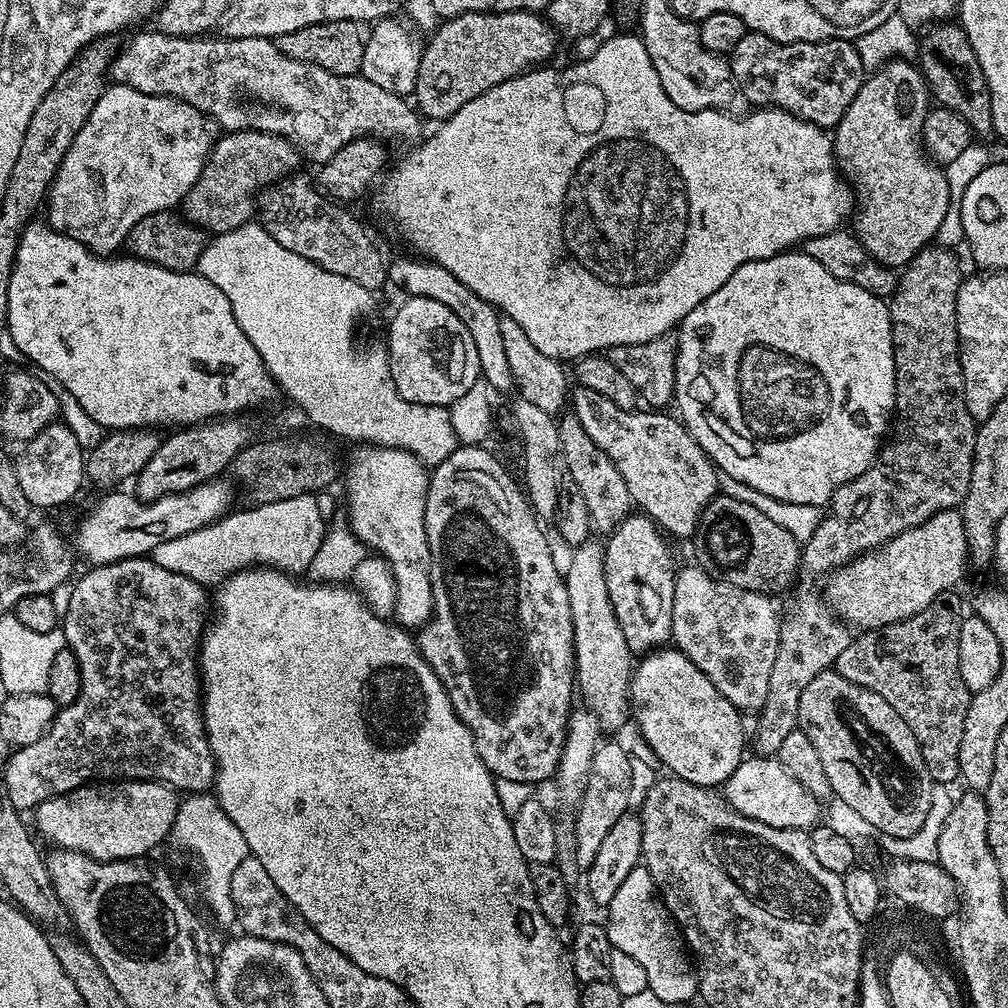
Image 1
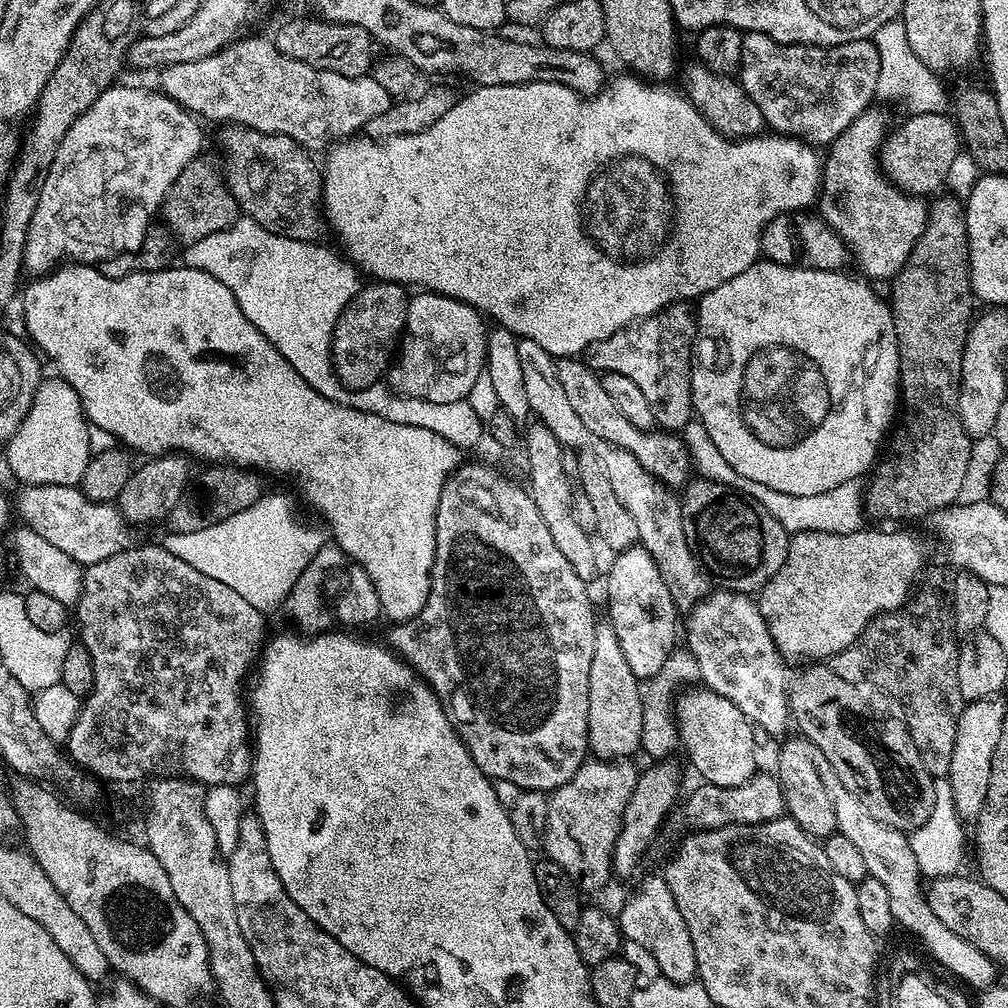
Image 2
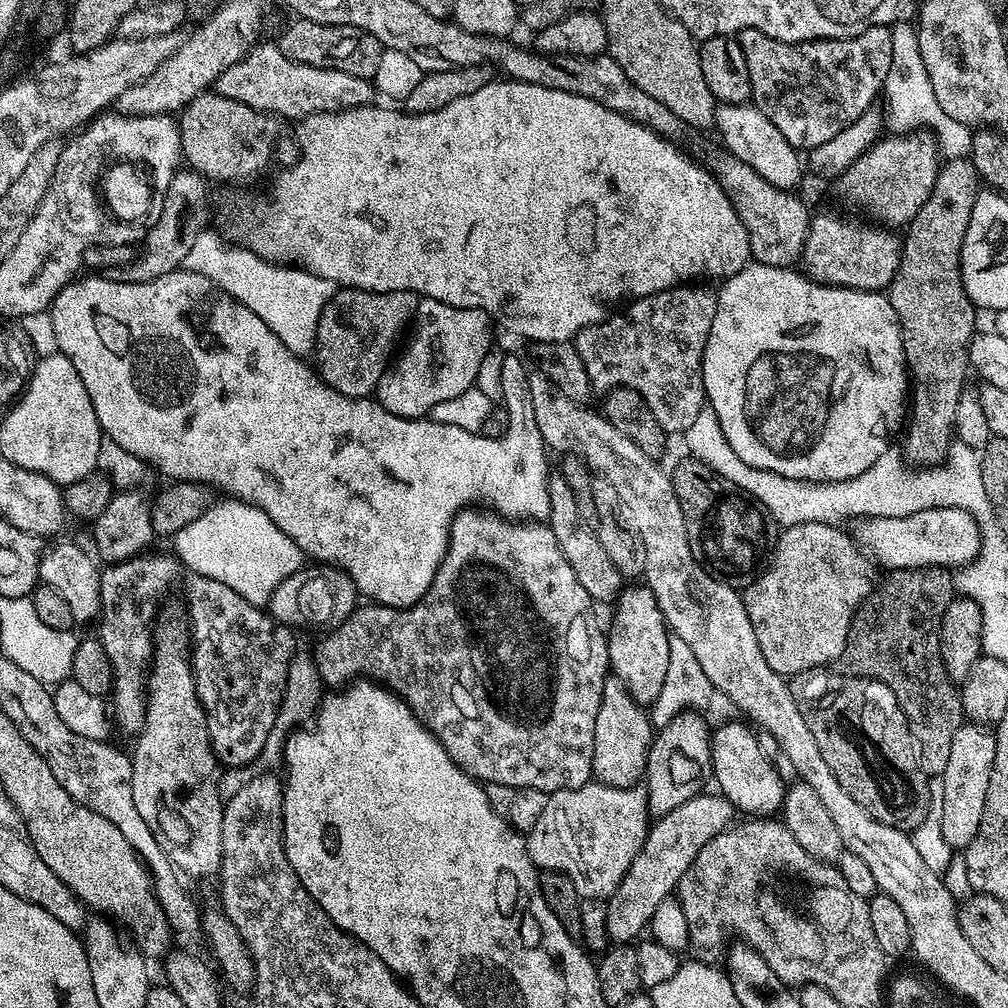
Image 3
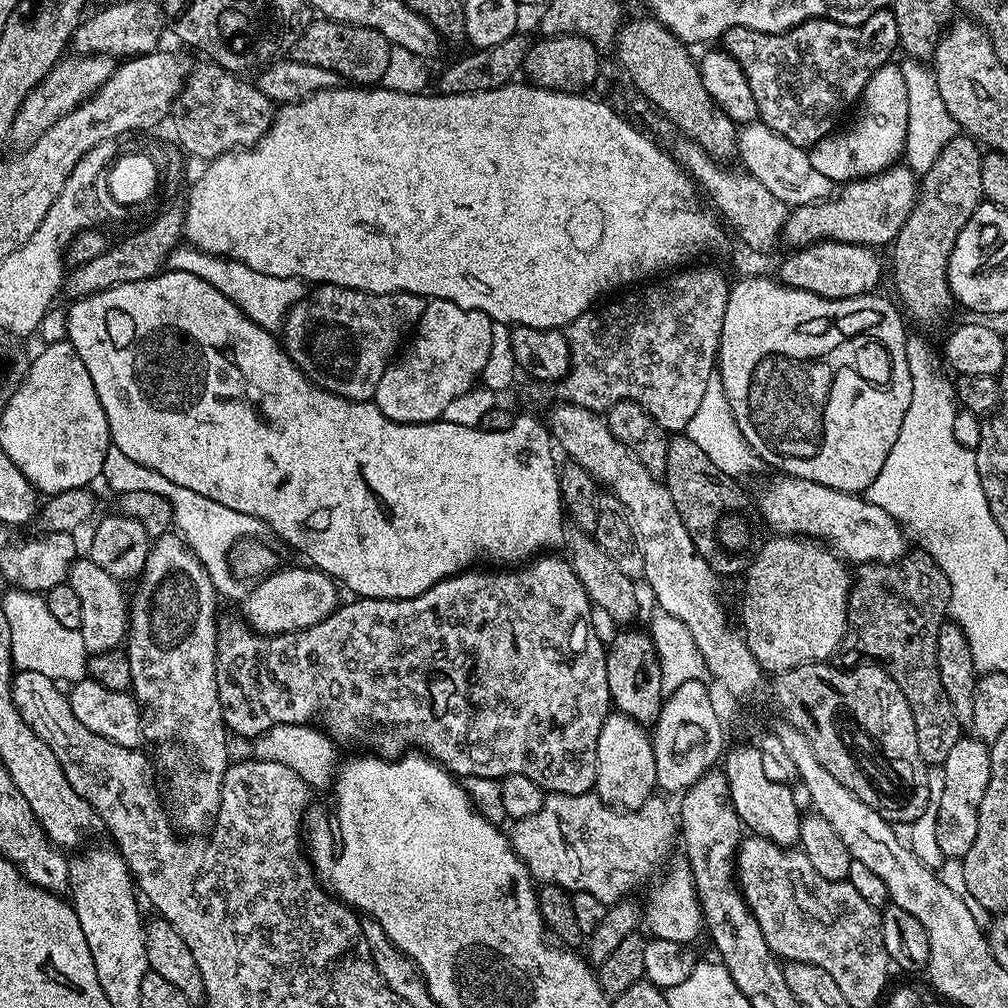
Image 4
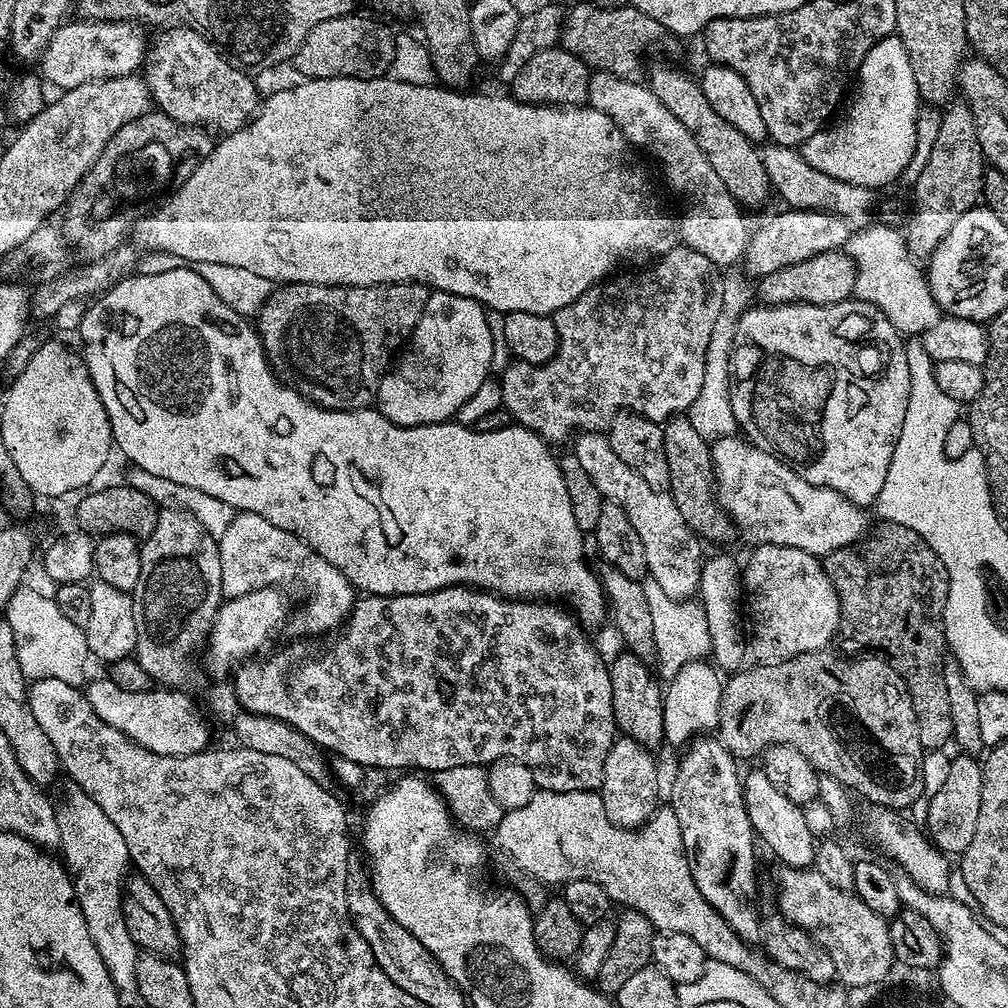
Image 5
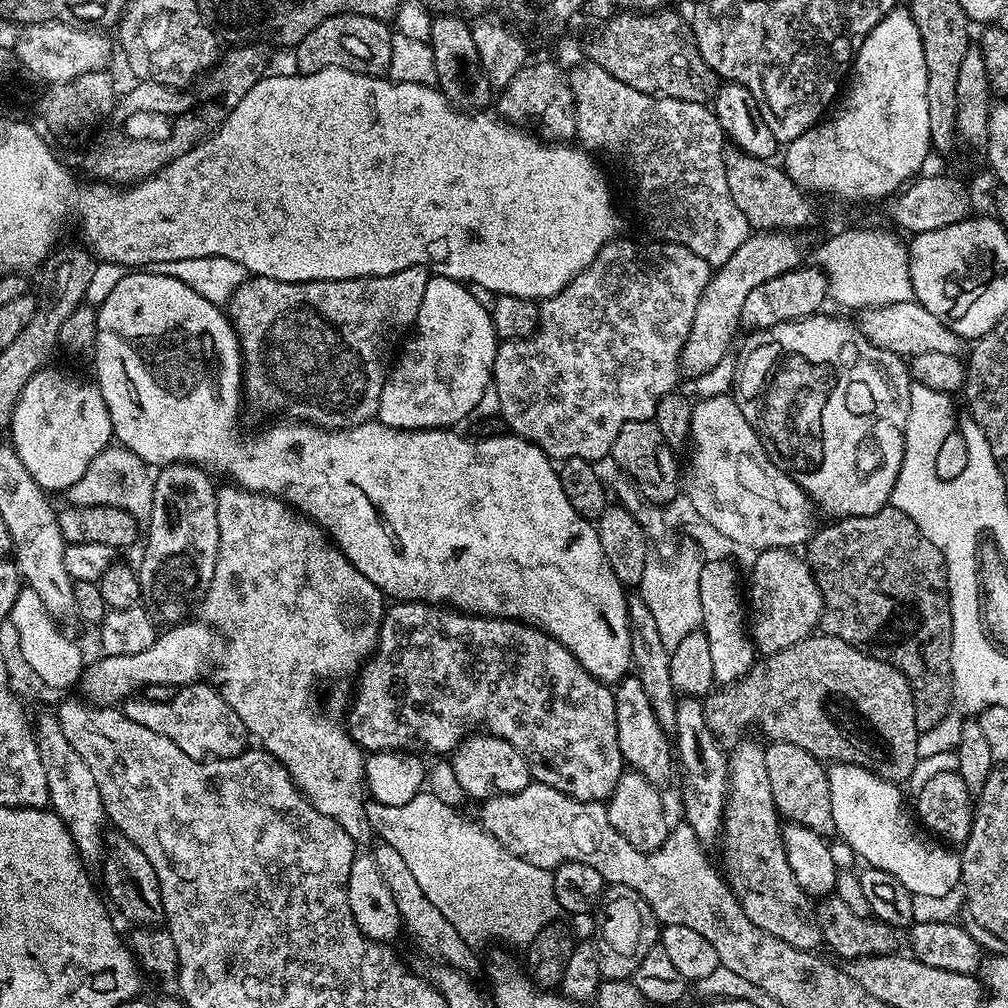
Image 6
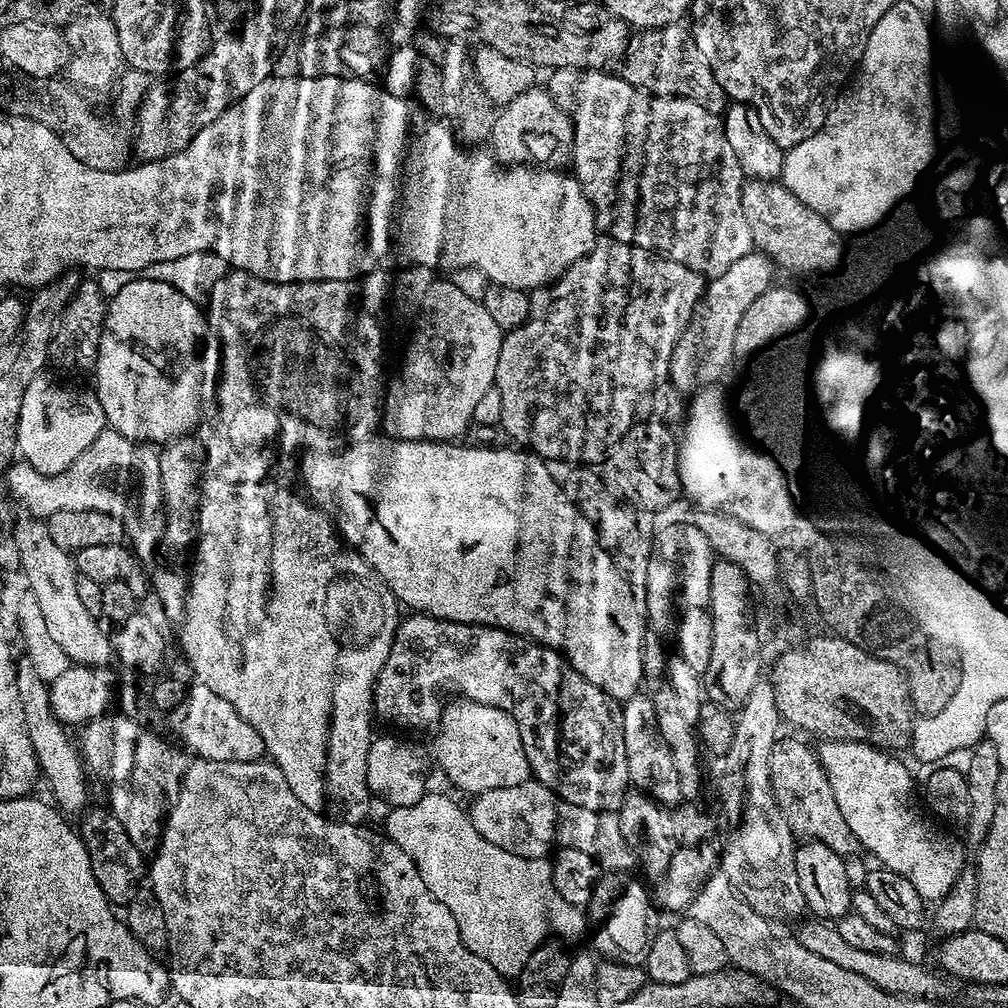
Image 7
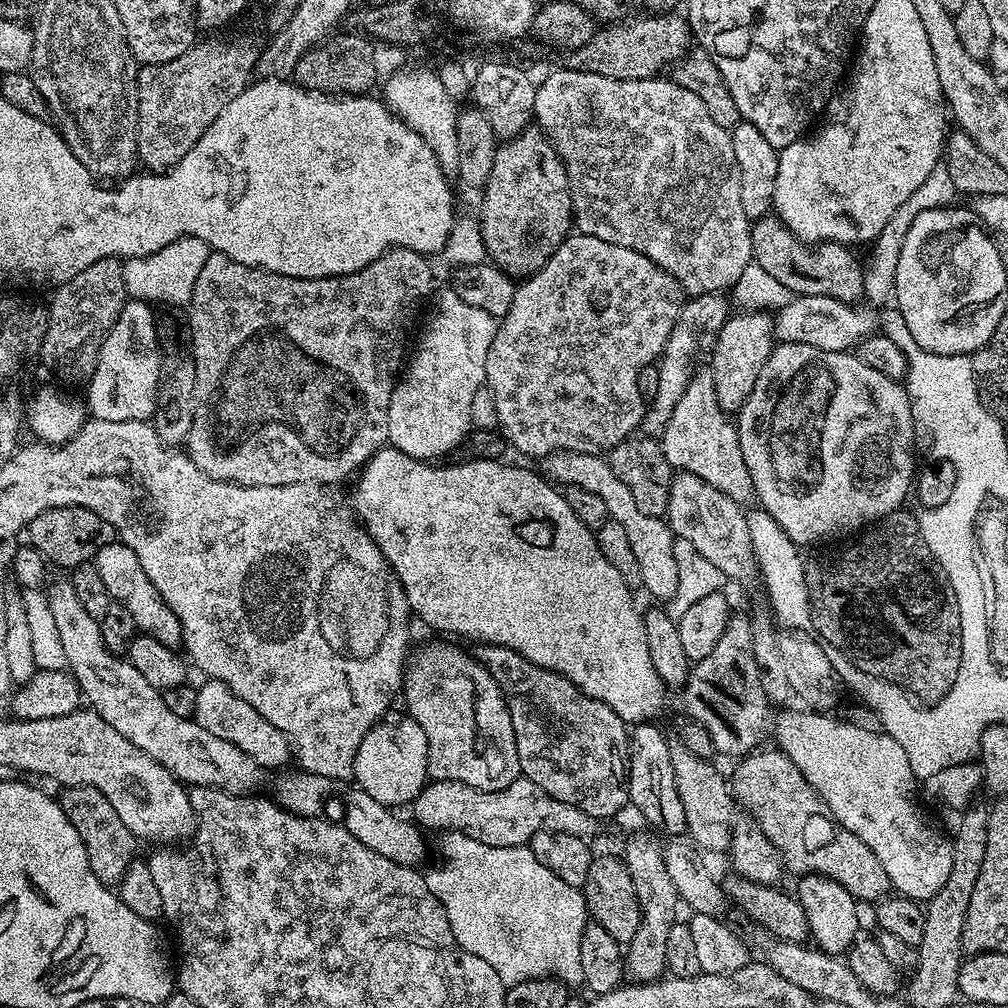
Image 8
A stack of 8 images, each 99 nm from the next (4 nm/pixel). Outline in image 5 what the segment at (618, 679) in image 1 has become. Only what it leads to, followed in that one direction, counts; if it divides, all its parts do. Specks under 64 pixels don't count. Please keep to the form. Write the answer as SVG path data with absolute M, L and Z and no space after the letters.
M617 738L610 746L598 791L604 803L606 818L610 818L616 828L638 829L656 813L661 803L660 776L656 773L656 760L652 756L655 755L649 749L627 738Z

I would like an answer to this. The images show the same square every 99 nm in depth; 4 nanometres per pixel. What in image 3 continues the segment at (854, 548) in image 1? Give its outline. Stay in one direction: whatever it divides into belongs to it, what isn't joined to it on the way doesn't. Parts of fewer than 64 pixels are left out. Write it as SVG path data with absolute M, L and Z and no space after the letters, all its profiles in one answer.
M948 158L941 163L926 206L906 226L908 233L902 236L900 265L886 289L900 323L900 333L904 335L904 363L914 385L906 456L920 466L935 465L948 455L954 414L966 392L964 379L970 376L968 343L978 328L978 309L966 294L960 255L966 226L970 226L970 214L974 214L974 202L981 190L982 181L971 159Z

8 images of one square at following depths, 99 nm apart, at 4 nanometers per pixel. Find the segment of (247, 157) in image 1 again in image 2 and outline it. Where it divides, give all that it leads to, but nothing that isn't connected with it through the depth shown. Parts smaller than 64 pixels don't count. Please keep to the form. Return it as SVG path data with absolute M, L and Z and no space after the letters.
M197 158L188 163L186 170L178 174L171 190L164 196L163 223L184 246L198 242L198 238L206 238L206 234L218 234L218 230L226 230L238 218L236 199L224 183L221 169L204 159Z

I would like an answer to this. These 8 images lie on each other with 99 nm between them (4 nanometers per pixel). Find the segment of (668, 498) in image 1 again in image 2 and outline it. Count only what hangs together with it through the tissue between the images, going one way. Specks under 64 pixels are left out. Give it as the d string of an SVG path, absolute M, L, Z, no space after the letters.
M560 358L556 361L556 373L558 382L562 382L562 391L571 403L574 414L586 425L590 434L612 444L616 448L625 448L649 474L656 477L661 484L673 489L680 490L687 485L690 473L693 471L693 462L689 459L688 448L679 435L668 430L638 430L618 411L613 400L606 395L606 389L602 387L600 376L588 367L587 363L580 358Z

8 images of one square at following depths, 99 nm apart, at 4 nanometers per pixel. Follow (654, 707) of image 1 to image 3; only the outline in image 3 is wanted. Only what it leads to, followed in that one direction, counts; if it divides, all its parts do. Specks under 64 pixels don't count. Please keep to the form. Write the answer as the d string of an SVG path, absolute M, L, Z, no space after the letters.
M747 723L745 724L724 724L717 732L715 729L711 733L711 775L716 776L716 784L720 787L717 788L719 795L727 798L733 808L741 813L748 812L744 814L751 814L756 818L764 818L781 811L786 780L776 773L774 766L776 764L762 754L756 741L757 733Z

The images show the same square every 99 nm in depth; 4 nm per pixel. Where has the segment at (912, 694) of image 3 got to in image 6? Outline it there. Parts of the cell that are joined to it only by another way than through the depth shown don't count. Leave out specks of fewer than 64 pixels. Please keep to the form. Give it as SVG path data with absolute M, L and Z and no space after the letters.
M886 506L874 514L846 516L829 524L832 525L829 528L822 529L821 532L819 529L806 545L808 568L814 574L816 585L822 594L822 602L824 603L824 612L820 616L819 627L827 635L842 638L842 642L868 653L869 656L892 664L907 678L908 684L916 684L916 698L914 700L916 728L920 733L934 729L934 726L942 722L948 712L952 711L952 672L950 664L944 662L949 659L950 654L951 624L948 622L950 602L948 601L947 570L943 554L938 550L938 546L934 546L934 542L925 538L922 530L918 530L918 526L914 526L914 522L910 522L910 518L906 518L906 514L902 514L902 510L891 506Z

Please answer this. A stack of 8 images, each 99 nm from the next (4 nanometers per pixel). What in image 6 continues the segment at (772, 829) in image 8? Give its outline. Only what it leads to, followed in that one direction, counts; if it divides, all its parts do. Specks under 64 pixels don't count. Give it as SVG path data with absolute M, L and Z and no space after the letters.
M777 740L765 747L766 774L770 778L770 790L774 794L777 813L785 821L801 824L821 834L833 831L832 803L830 802L830 782L828 768L814 758L802 746L794 746L785 740Z

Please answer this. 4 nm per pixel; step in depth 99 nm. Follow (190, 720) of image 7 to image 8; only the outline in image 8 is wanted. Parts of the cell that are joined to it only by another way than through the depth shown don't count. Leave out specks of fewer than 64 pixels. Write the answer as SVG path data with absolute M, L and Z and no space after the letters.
M211 678L203 682L204 685L196 688L196 715L194 717L196 724L202 726L202 730L210 730L214 738L234 742L238 750L250 754L250 758L254 758L265 770L280 767L283 769L285 767L283 764L293 759L294 749L288 736L282 730L278 730L278 726L266 722L266 718L262 718L262 714L258 714L258 710L250 706L250 702L242 702L242 698L238 698L238 694L234 694L234 690L230 690L230 686L222 682Z

